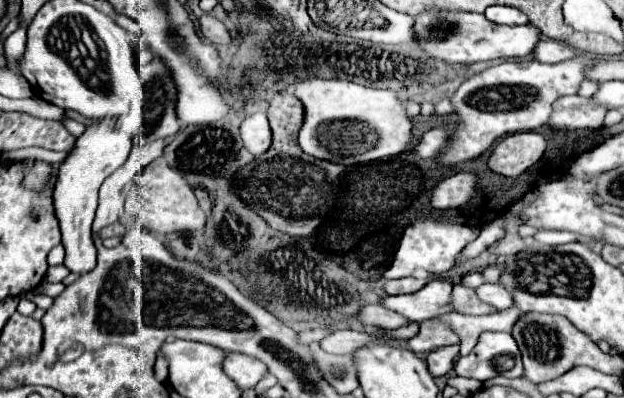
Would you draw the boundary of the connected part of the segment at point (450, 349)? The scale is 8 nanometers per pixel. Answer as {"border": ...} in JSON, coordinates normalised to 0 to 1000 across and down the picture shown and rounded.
{"border":[[[728,864],[728,869],[708,869],[708,874],[699,874],[692,884],[686,884],[683,894],[683,910],[686,910],[686,930],[692,945],[715,945],[731,899],[737,894],[737,869]]]}

